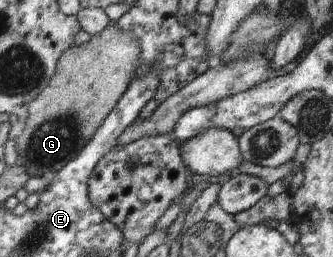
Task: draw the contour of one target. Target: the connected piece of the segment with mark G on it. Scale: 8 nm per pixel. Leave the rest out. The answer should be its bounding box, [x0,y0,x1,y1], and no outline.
[16,23,141,177]

